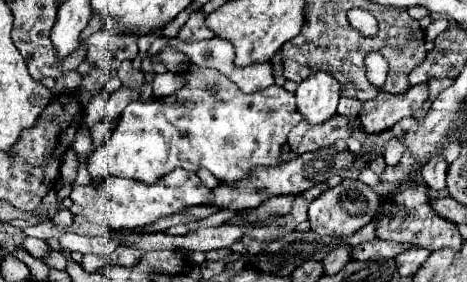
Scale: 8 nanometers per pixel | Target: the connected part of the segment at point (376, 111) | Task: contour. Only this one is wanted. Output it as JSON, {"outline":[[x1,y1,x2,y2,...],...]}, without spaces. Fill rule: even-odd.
{"outline":[[426,84,414,86,406,94,380,92,374,100,364,102,362,110,358,112,360,124,368,132,388,130,398,120,402,120,406,116,414,116,414,112,426,102,426,98,428,98]]}

